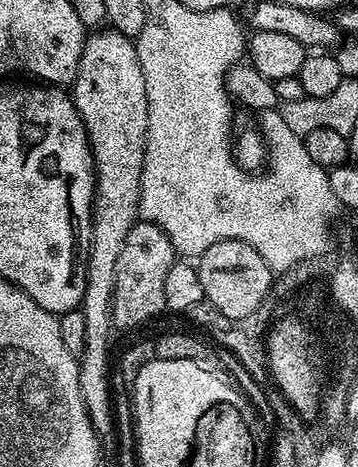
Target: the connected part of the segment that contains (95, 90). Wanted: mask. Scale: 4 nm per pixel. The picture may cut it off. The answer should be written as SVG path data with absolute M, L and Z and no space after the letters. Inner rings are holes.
M95 30L84 39L83 53L81 54L81 62L79 69L75 75L75 83L73 85L73 99L75 101L75 109L79 111L80 118L83 119L83 125L87 131L87 141L91 143L91 159L95 162L95 198L91 205L91 234L89 243L85 248L85 294L83 295L83 303L81 311L85 318L85 342L83 350L77 360L77 383L81 390L81 398L85 402L85 410L91 419L91 425L95 427L95 434L100 438L109 438L115 436L115 418L113 415L113 391L111 392L111 372L113 376L113 358L111 362L111 332L113 333L113 321L111 318L111 299L115 293L115 271L117 270L117 257L121 255L121 246L125 246L125 238L129 238L129 230L133 230L133 226L140 219L139 199L141 198L141 174L143 173L143 153L147 150L147 127L149 126L149 110L147 109L147 95L145 94L145 74L141 74L141 62L137 58L137 50L135 49L135 40L130 36L121 34L114 30Z

